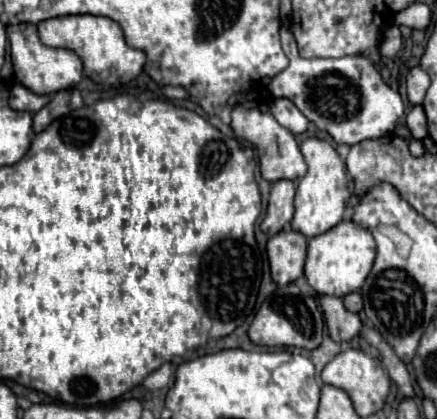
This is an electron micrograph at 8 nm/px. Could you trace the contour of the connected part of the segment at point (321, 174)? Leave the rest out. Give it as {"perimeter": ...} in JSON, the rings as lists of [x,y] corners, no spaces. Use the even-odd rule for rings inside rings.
{"perimeter":[[[308,137],[302,141],[300,151],[304,153],[304,161],[308,165],[306,177],[300,179],[296,189],[296,201],[294,201],[294,219],[290,223],[292,229],[298,233],[304,233],[304,237],[316,237],[332,229],[342,221],[342,215],[348,207],[350,191],[348,191],[348,179],[346,179],[346,167],[336,149],[318,137]]]}

